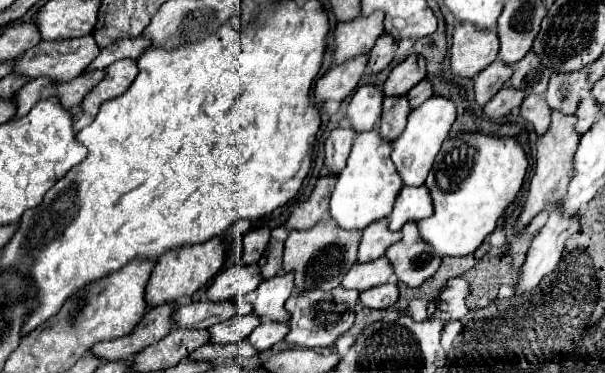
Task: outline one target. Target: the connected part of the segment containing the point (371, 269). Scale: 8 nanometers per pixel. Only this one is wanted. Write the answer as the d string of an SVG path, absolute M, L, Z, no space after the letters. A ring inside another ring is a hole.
M381 257L369 263L355 263L345 275L341 285L349 289L365 291L391 281L391 277L393 277L393 265L389 263L387 257Z

